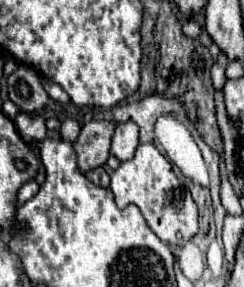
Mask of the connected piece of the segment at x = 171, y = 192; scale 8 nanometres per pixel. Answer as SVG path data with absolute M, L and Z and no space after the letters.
M141 143L137 147L137 153L133 159L121 163L111 173L111 185L109 189L115 195L115 201L121 205L137 205L149 223L151 231L167 245L183 247L195 233L197 233L197 205L191 199L189 189L179 181L179 177L173 173L171 161L153 145L153 143Z

